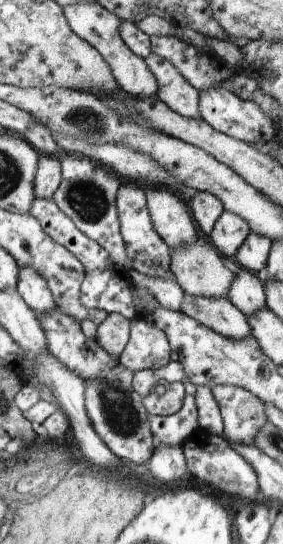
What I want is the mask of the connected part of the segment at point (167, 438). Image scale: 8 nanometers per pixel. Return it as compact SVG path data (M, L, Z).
M192 382L186 384L184 406L173 415L150 415L153 441L158 446L183 446L188 438L194 436L200 428L199 408L197 405L197 386Z

